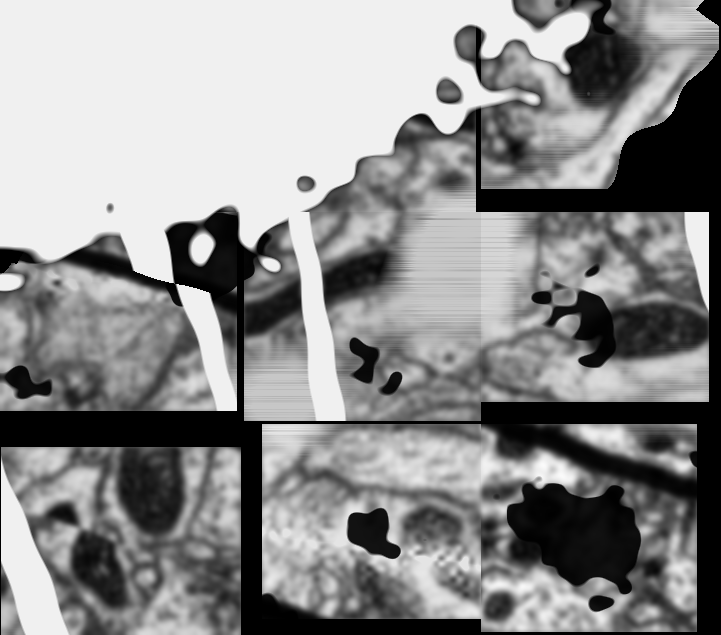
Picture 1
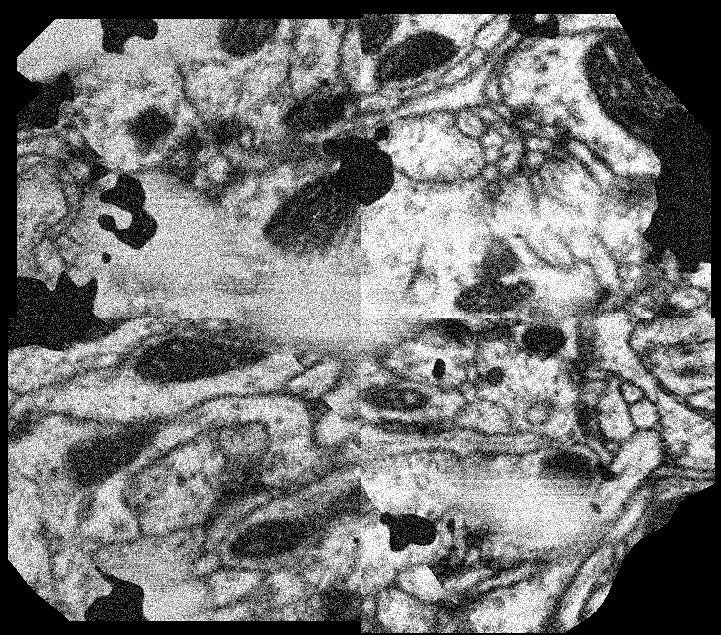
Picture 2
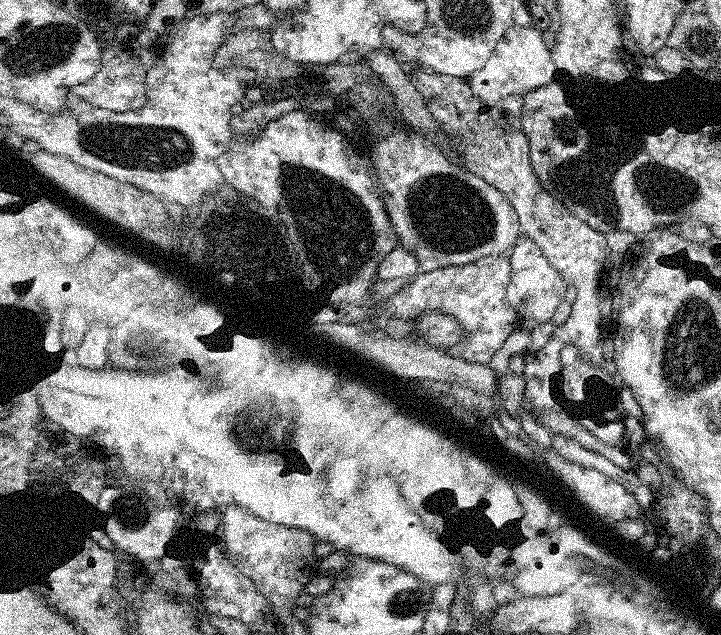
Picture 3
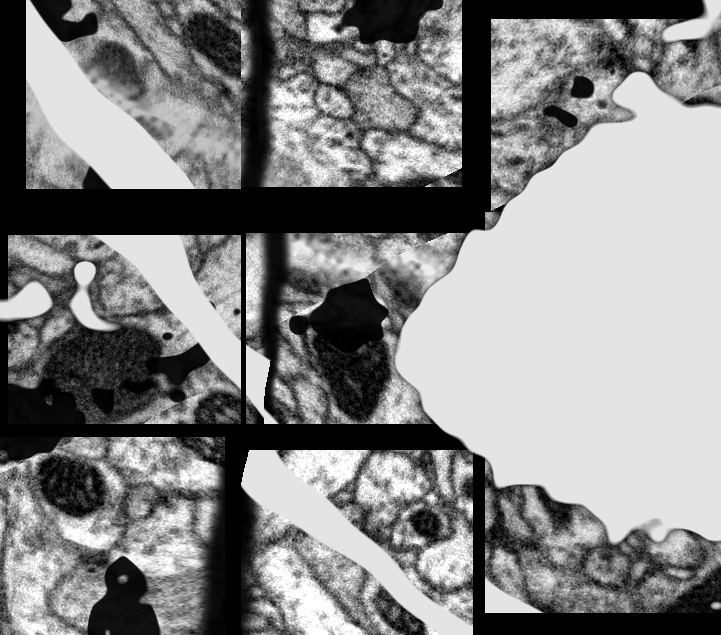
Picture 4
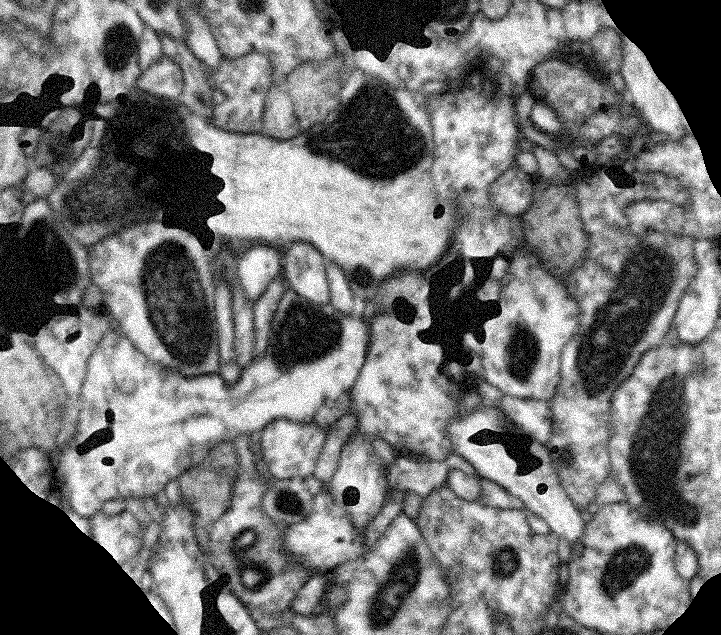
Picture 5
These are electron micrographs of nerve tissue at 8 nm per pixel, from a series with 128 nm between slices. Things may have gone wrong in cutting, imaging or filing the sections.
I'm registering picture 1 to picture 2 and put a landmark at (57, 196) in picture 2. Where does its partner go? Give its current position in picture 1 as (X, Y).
(25, 311)

